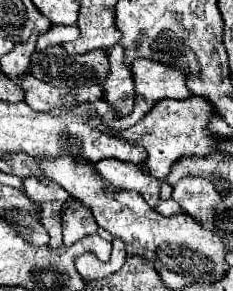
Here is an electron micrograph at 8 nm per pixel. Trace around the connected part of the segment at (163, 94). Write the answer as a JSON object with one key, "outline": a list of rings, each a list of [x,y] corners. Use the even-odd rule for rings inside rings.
{"outline":[[[147,58],[133,60],[131,62],[131,78],[135,84],[133,112],[125,118],[113,120],[109,124],[113,130],[131,128],[153,108],[155,102],[159,102],[163,98],[183,100],[183,98],[191,96],[191,92],[185,86],[183,74],[179,70],[173,70],[171,66],[159,64],[155,60],[147,60]]]}

